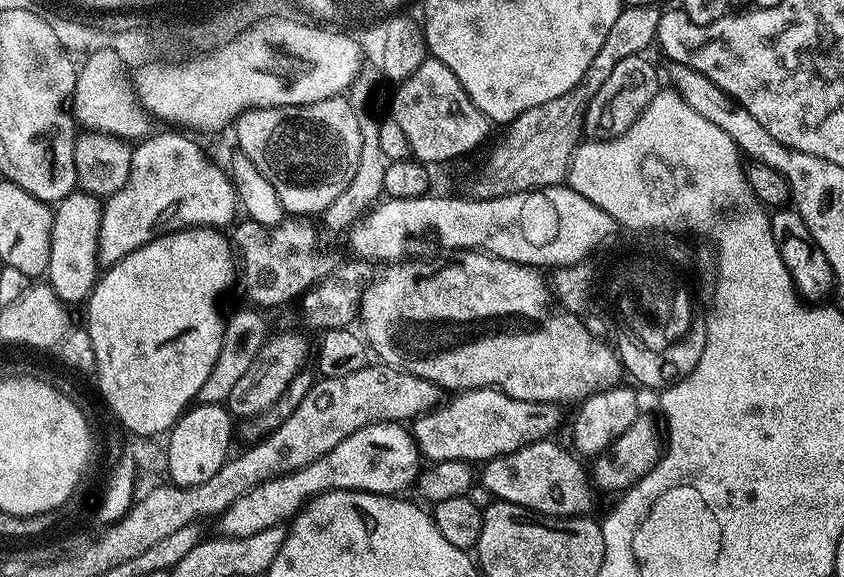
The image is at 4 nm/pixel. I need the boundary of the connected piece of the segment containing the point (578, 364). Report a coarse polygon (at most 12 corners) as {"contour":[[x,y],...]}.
{"contour":[[385,267],[358,328],[441,390],[583,402],[613,345],[535,267]]}

